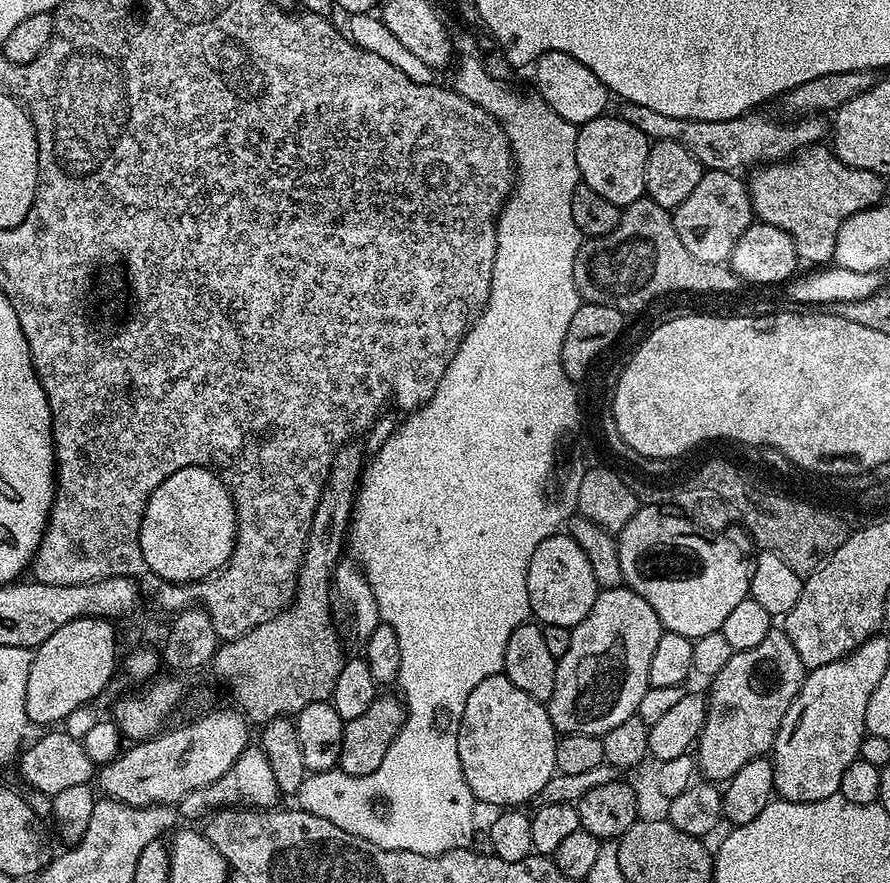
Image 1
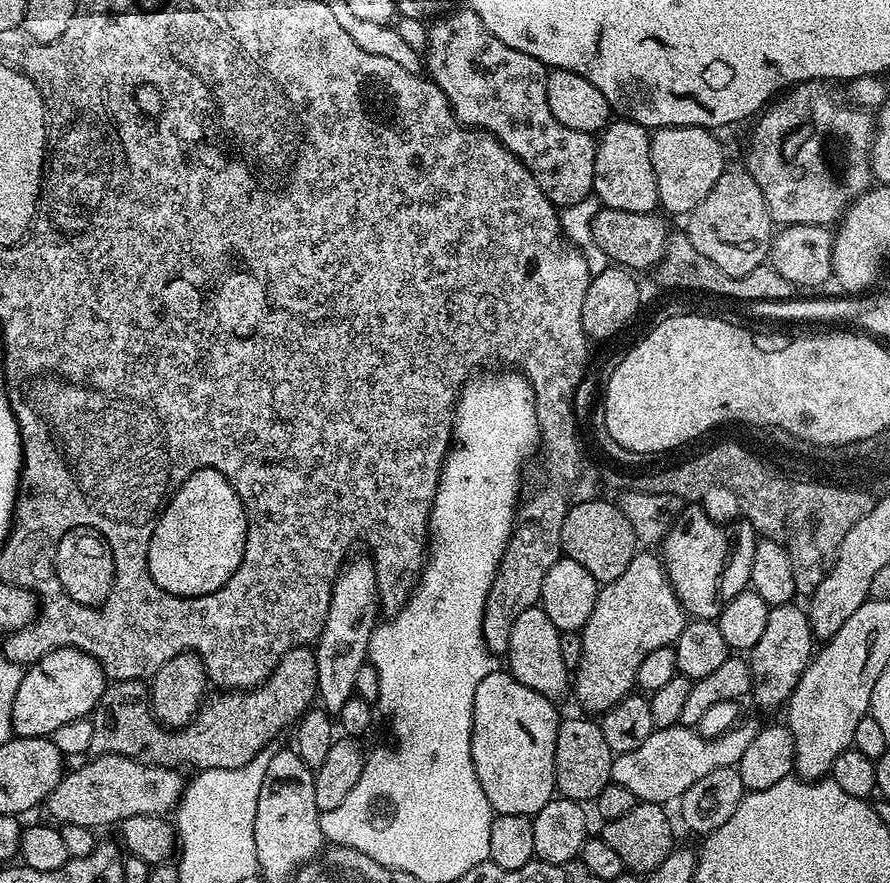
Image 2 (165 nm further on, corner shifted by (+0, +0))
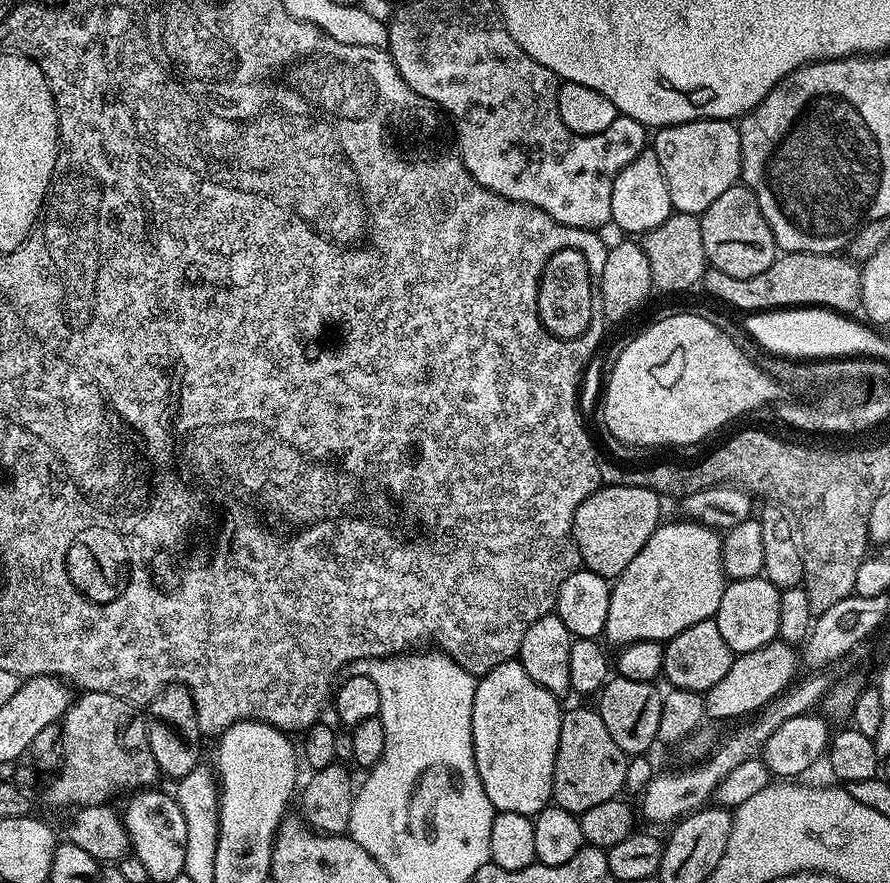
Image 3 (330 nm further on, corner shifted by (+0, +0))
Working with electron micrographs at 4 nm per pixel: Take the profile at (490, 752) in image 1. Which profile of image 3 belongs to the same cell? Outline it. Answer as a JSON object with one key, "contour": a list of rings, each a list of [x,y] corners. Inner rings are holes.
{"contour":[[[519,659],[507,660],[476,681],[476,693],[472,703],[472,745],[474,762],[482,790],[490,798],[497,812],[522,814],[535,817],[537,812],[549,807],[552,800],[552,779],[554,762],[558,754],[560,737],[561,701],[551,696],[520,665]]]}

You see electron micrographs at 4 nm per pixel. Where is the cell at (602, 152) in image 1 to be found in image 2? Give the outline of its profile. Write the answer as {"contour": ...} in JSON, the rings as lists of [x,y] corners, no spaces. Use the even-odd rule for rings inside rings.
{"contour":[[[616,118],[599,133],[594,158],[593,193],[603,207],[631,212],[656,212],[660,199],[650,162],[650,132],[633,120]]]}

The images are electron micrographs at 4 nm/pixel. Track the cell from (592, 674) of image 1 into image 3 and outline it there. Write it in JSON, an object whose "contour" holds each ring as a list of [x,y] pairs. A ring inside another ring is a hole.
{"contour":[[[679,519],[672,520],[669,524],[668,521],[661,523],[654,534],[650,534],[650,542],[646,542],[646,546],[642,546],[642,550],[638,550],[638,555],[630,561],[630,566],[626,566],[626,570],[615,577],[611,585],[610,610],[606,613],[603,634],[603,639],[609,645],[623,646],[643,640],[667,642],[682,634],[686,626],[695,626],[698,622],[706,622],[715,617],[726,583],[722,562],[724,541],[717,529],[708,528],[696,520]]]}

